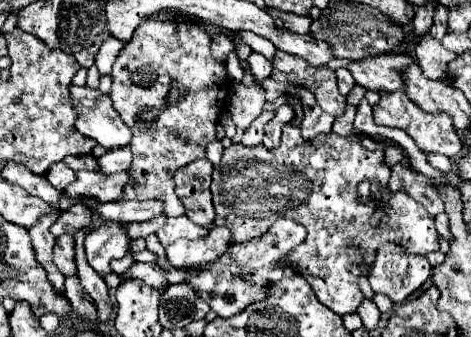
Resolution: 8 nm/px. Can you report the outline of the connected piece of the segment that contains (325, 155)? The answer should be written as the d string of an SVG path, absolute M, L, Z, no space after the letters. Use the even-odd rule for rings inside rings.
M286 124L286 126L284 126L284 132L282 132L282 144L280 144L280 148L276 148L276 150L268 150L268 148L264 148L264 146L246 148L244 144L232 144L230 148L224 148L224 156L222 156L220 164L214 166L212 186L210 186L210 188L212 188L212 196L214 196L214 210L216 210L216 220L214 220L214 224L216 224L216 226L228 226L228 228L232 230L232 242L234 242L234 244L236 244L238 240L252 240L252 238L258 238L260 234L268 232L268 228L270 228L278 218L290 218L290 220L302 224L302 226L308 230L306 242L302 242L298 248L294 248L282 262L288 262L290 266L298 268L298 270L300 270L302 274L306 274L306 276L322 276L322 278L326 278L328 282L322 282L322 284L314 286L314 290L318 290L316 296L318 296L318 300L320 300L322 304L326 304L328 308L332 308L336 314L344 316L344 314L348 314L348 312L356 312L356 308L358 308L360 302L364 300L364 296L362 296L362 292L360 292L360 288L358 288L356 278L358 278L360 274L368 274L368 266L372 264L374 252L376 252L376 248L378 248L380 244L384 244L384 242L400 242L400 244L406 248L406 252L410 252L410 254L428 254L428 252L438 250L438 232L436 232L436 228L434 228L434 216L428 214L428 210L424 210L424 206L418 204L416 200L412 200L410 196L406 196L406 194L392 194L392 196L388 196L388 194L382 192L382 194L380 194L380 200L374 200L374 196L372 196L372 202L368 202L368 204L358 204L358 200L356 200L356 198L358 198L358 184L360 184L362 180L374 180L374 178L376 178L376 180L380 180L380 186L386 186L388 176L390 176L390 168L384 164L384 152L382 152L382 150L370 152L370 150L366 150L360 142L348 142L348 140L344 140L342 136L334 134L334 132L316 136L312 142L308 142L308 140L304 140L304 138L300 136L300 128Z

